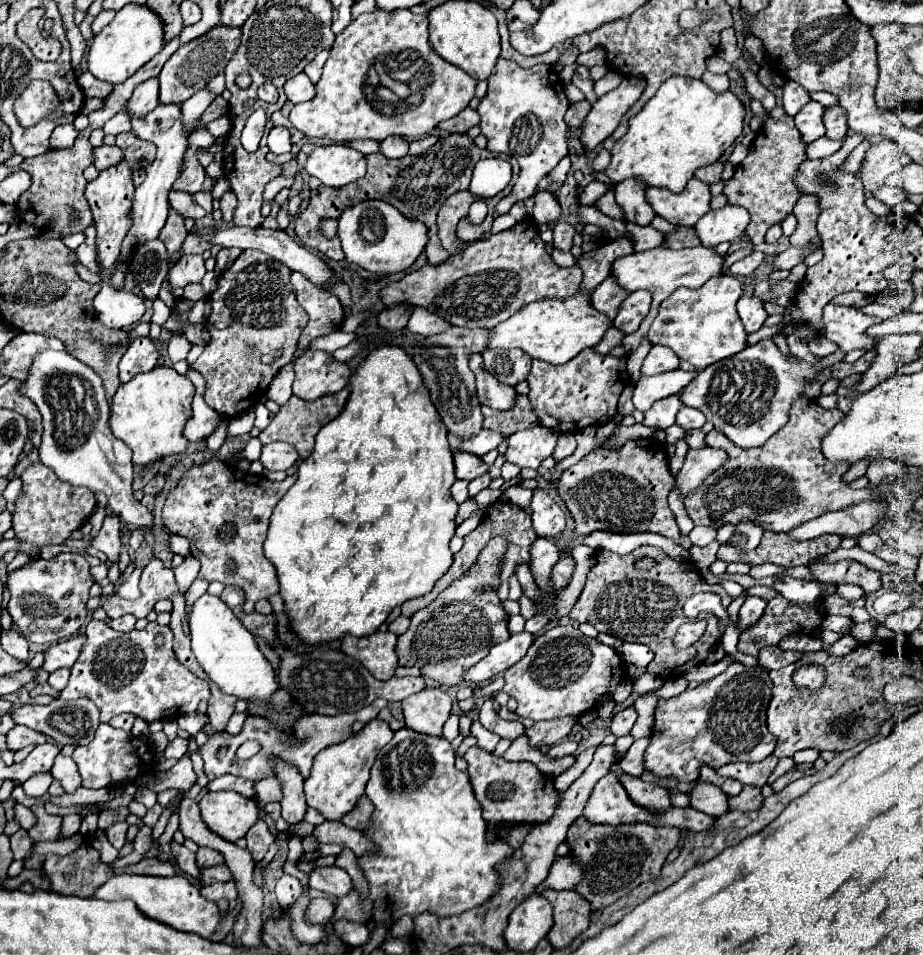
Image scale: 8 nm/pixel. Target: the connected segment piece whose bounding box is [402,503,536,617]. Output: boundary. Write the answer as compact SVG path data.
M494 503L494 505L486 511L482 523L480 523L470 535L464 537L464 547L454 555L454 561L452 561L450 569L434 583L434 589L432 589L426 597L420 597L420 599L416 597L416 599L406 601L406 603L402 605L402 613L404 613L406 617L412 617L418 609L430 605L430 603L436 599L436 595L440 595L440 591L444 591L452 581L456 581L458 577L464 577L466 573L470 573L470 569L474 567L474 561L478 559L478 553L486 547L486 541L490 541L490 537L506 537L506 539L508 539L506 557L502 557L502 565L500 565L500 585L498 585L498 597L500 597L502 601L506 601L506 599L508 599L508 577L510 577L510 573L514 571L514 567L516 567L518 563L528 563L528 561L530 561L528 547L530 547L530 543L536 539L536 533L534 533L534 529L532 529L532 519L530 519L530 515L528 515L524 509L520 509L520 507L516 507L516 505L510 505L510 503Z

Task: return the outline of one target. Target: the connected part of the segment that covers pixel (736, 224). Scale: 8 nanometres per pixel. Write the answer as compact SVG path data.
M726 205L708 211L698 223L696 233L704 247L716 247L724 241L734 241L748 225L750 213L740 205Z

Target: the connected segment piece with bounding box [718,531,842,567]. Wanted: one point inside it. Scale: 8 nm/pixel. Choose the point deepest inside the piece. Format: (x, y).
(780, 548)

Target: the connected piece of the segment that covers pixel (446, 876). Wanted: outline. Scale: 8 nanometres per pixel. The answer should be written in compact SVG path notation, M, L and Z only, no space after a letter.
M408 727L398 729L394 739L378 753L366 789L368 799L374 803L374 813L370 815L368 831L364 833L374 845L374 851L366 851L358 857L358 867L368 883L368 895L360 897L358 889L352 887L350 893L336 899L332 919L346 919L370 927L384 925L386 929L392 929L392 925L404 915L418 917L428 911L438 917L450 917L474 909L498 893L498 865L508 861L514 849L506 839L486 839L482 807L474 797L474 789L470 789L468 773L458 771L454 759L456 755L448 739L416 733Z

